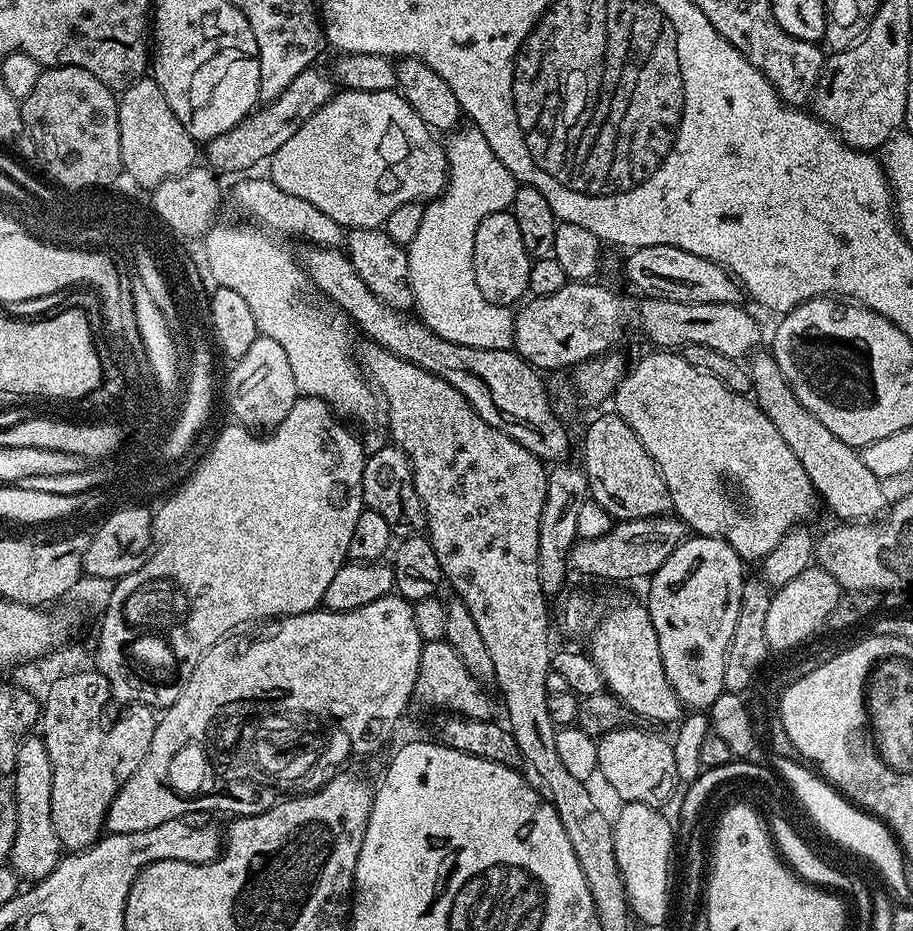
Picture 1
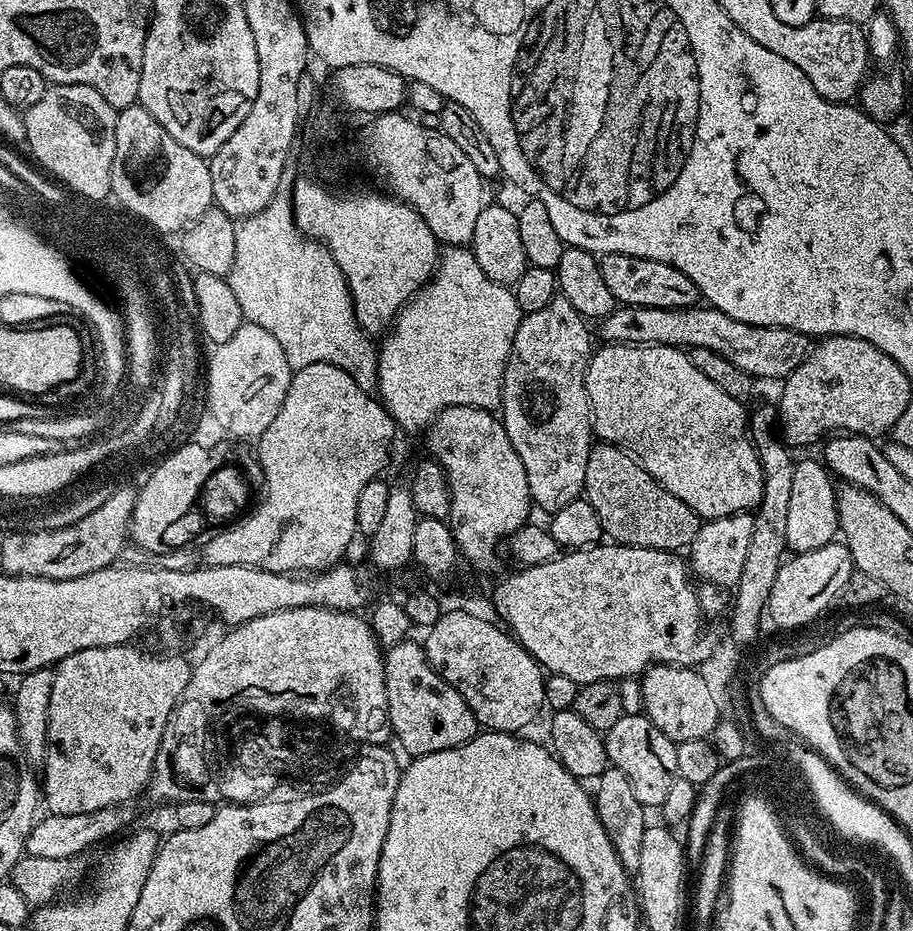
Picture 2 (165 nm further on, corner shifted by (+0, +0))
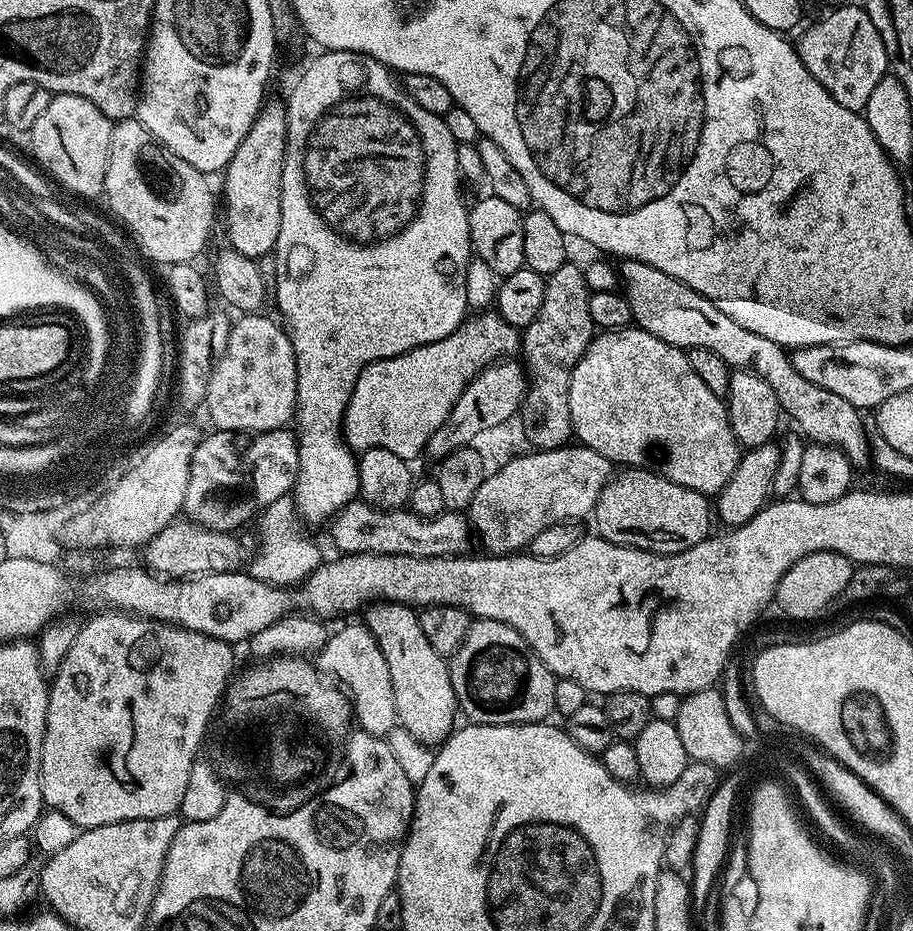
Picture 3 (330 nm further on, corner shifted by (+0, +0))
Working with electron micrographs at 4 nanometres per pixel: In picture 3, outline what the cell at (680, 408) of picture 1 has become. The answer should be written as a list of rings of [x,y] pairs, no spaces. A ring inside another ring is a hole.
[[[635,326],[604,330],[593,335],[591,342],[588,344],[588,349],[582,354],[582,358],[574,366],[574,370],[570,374],[568,405],[570,406],[573,437],[584,447],[590,450],[598,450],[598,454],[602,454],[616,466],[632,465],[638,468],[658,470],[660,475],[666,477],[670,482],[678,482],[678,486],[693,488],[696,492],[705,494],[720,492],[722,486],[726,486],[726,482],[730,482],[730,474],[734,474],[742,455],[741,445],[737,444],[736,435],[728,421],[728,410],[725,401],[721,397],[710,394],[710,390],[702,382],[702,378],[698,378],[698,374],[694,374],[694,369],[690,367],[688,361],[687,351],[670,346],[666,342],[662,342],[662,338],[654,338],[654,334]]]

